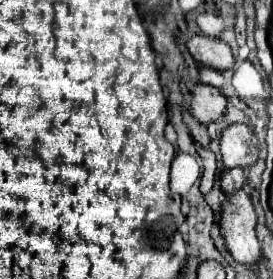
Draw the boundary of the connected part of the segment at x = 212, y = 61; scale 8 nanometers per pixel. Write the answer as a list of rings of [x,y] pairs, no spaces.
[[[201,35],[201,37],[189,39],[187,47],[189,47],[189,53],[195,57],[195,61],[209,69],[227,71],[235,67],[235,57],[231,53],[231,47],[221,39],[211,39]]]

